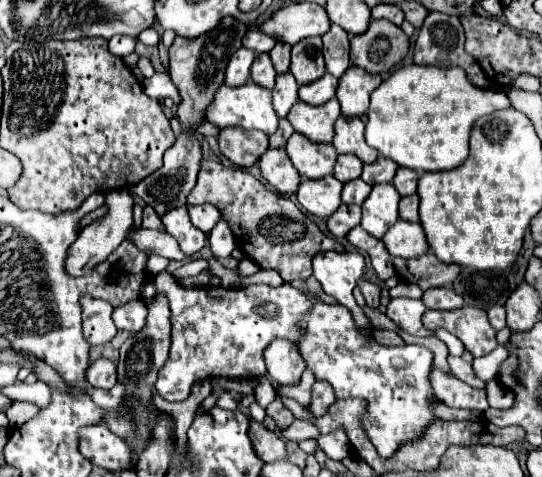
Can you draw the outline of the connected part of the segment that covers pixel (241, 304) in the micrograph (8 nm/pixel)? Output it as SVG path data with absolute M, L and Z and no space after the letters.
M160 272L154 276L156 296L166 296L170 304L172 318L172 346L168 364L158 374L156 390L168 400L186 400L188 390L194 382L206 378L240 378L252 380L256 376L266 376L264 348L276 340L284 338L294 344L302 338L298 332L298 320L310 312L310 298L282 284L270 288L266 284L254 284L240 290L202 286L186 288L170 272Z

